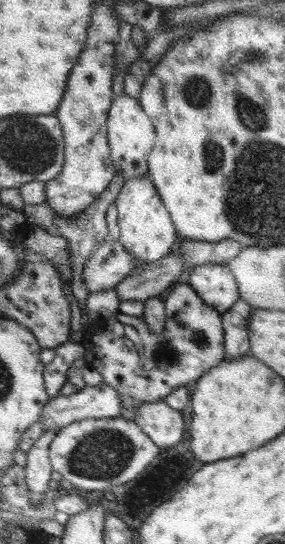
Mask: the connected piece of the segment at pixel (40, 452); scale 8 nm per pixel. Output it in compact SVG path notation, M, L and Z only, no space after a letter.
M59 430L43 433L26 453L26 479L36 506L42 504L45 492L53 479L54 467L50 458L50 445L58 433Z

